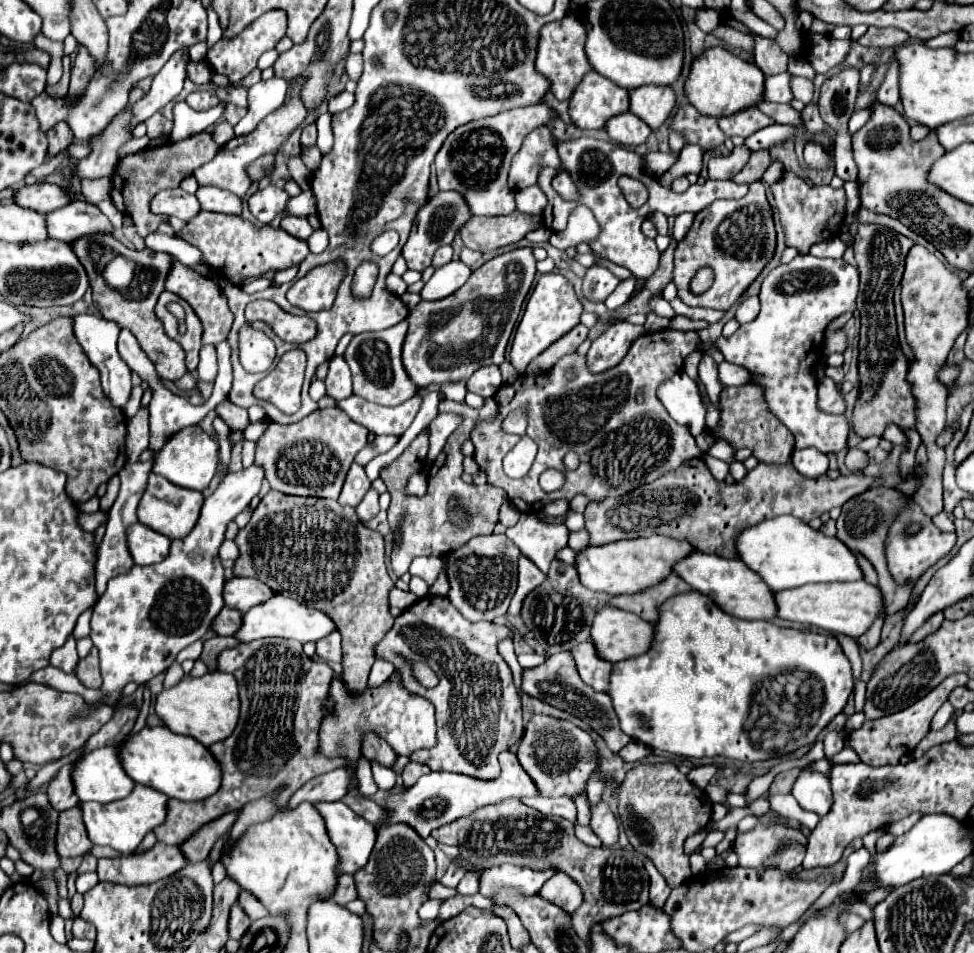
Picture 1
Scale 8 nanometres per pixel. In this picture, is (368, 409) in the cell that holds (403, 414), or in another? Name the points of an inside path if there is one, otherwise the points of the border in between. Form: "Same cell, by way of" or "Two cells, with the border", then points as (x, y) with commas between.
Same cell, by way of (386, 414)

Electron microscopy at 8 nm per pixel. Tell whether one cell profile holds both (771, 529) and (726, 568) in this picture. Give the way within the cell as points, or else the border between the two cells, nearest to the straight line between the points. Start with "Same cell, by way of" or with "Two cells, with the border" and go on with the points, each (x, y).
Two cells, with the border (738, 558), (757, 573), (772, 592)

